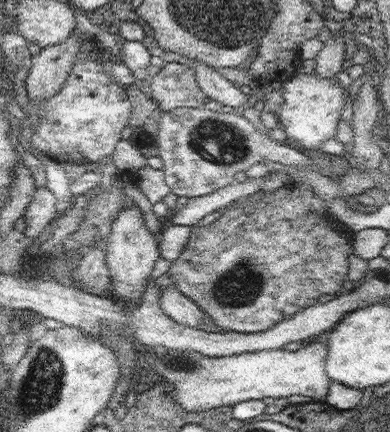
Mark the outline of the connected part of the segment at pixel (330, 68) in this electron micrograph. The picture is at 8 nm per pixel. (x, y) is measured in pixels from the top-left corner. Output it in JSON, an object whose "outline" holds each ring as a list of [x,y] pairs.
{"outline":[[[333,33],[331,39],[324,43],[323,49],[314,59],[315,73],[320,79],[335,80],[342,71],[345,60],[346,42],[338,33]]]}

